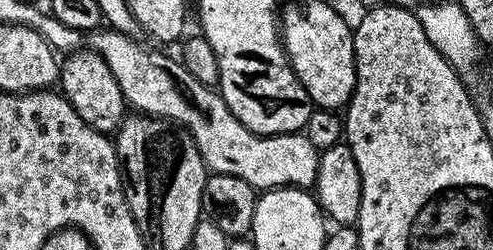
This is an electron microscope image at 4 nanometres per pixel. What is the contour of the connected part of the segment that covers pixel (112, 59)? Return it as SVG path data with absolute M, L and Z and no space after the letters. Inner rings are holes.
M99 28L89 35L89 49L98 53L120 86L127 107L169 120L192 136L207 171L248 180L255 191L275 190L277 186L313 187L320 151L305 132L297 134L257 134L252 132L228 108L217 89L200 84L183 68L177 57L145 50L141 41L109 28Z

